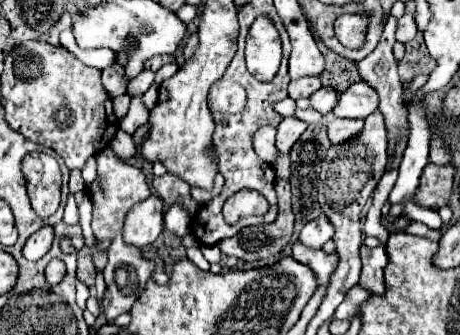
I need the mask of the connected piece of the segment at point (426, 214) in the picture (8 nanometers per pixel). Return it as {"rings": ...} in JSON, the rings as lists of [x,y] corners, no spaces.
{"rings":[[[403,205],[405,207],[405,215],[413,221],[419,221],[423,225],[427,225],[429,229],[435,229],[435,231],[441,231],[443,227],[443,221],[439,217],[437,211],[431,211],[431,209],[425,209],[425,207],[419,207],[419,205]]]}

